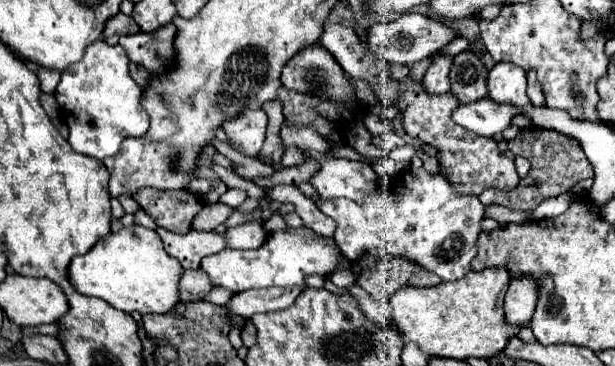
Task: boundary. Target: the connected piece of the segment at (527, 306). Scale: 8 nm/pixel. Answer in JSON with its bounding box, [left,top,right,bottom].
[504,276,538,324]

